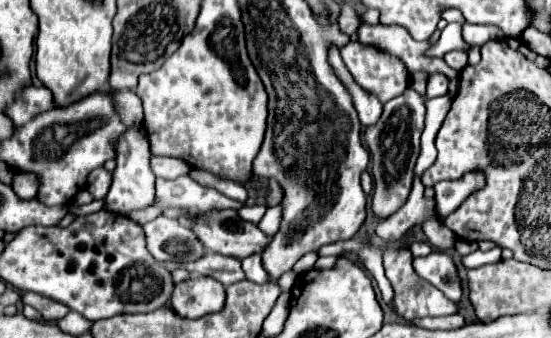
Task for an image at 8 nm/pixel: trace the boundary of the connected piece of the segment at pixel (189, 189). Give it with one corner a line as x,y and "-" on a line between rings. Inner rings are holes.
178,176
174,180
156,180
156,198
158,204
154,208
135,210
128,214
134,222
144,225
156,217
166,206
184,206
198,212
212,212
212,210
224,210
224,208
240,208
242,204
226,198
222,192
202,186
194,182
190,176

